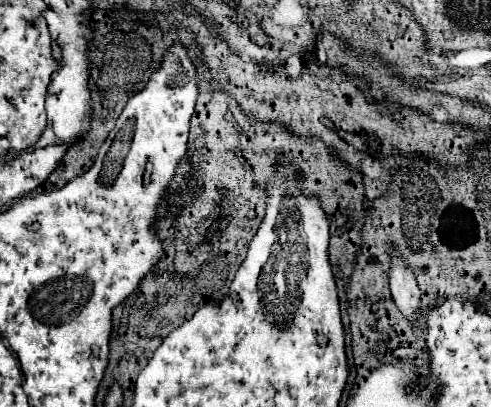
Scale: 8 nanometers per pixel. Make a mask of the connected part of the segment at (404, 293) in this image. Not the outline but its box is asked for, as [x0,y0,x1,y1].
[390,259,422,321]

